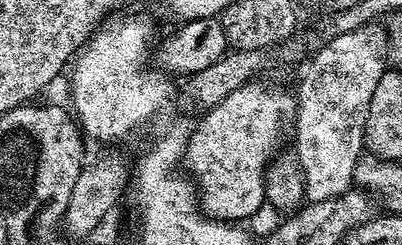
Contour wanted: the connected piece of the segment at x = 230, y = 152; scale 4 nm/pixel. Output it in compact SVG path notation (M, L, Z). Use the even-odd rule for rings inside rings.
M253 80L236 88L222 103L207 109L198 127L188 134L185 169L197 189L203 214L219 222L238 224L263 209L266 168L279 149L278 141L291 137L298 117L298 103L291 91L257 84Z

